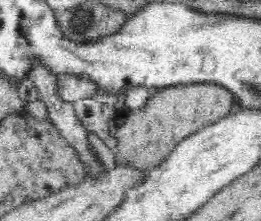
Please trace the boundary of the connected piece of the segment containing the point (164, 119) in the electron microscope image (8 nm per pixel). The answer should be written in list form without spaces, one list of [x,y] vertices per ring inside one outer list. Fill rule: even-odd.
[[[214,83],[185,84],[156,88],[142,106],[127,112],[125,123],[115,139],[115,161],[133,162],[138,169],[153,170],[159,166],[186,137],[231,113],[235,95],[231,90]]]

